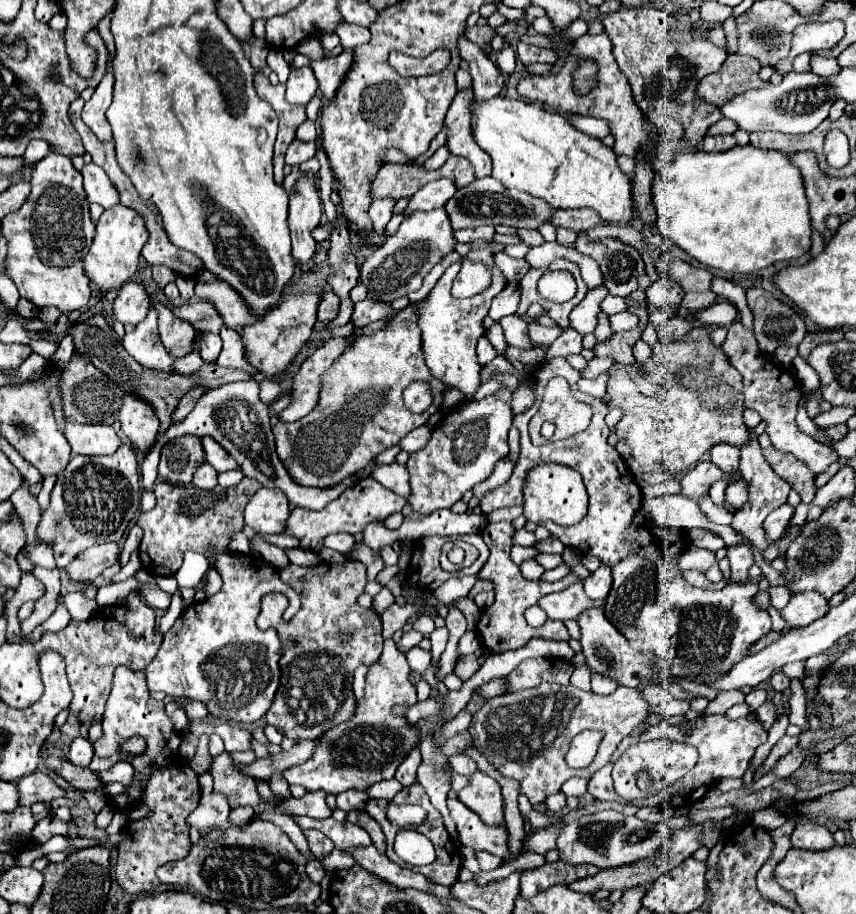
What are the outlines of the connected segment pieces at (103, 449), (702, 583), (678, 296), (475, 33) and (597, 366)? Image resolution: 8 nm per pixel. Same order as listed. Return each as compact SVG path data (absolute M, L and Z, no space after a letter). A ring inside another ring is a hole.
M66 423L62 429L72 453L78 455L110 455L120 447L120 437L108 425L74 425Z
M686 570L684 571L684 579L690 583L690 585L696 585L698 588L708 588L712 590L718 590L723 588L727 584L727 580L723 580L717 583L712 583L704 577L704 573L698 570Z
M670 277L658 279L646 289L646 299L658 309L676 309L684 297L684 289Z
M474 25L474 27L466 27L466 35L468 35L468 39L470 39L472 43L476 43L480 49L484 49L486 43L492 41L494 29L490 29L488 25L484 25L484 27Z
M594 358L588 362L588 368L582 373L587 379L597 377L600 373L607 372L612 366L614 360L612 358Z

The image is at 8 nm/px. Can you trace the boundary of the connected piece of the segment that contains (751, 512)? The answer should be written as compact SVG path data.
M752 435L750 439L750 445L742 447L740 449L740 473L742 473L742 479L748 483L748 501L734 513L734 519L732 519L732 529L740 535L744 535L746 539L752 541L752 545L756 545L760 551L766 551L766 547L770 545L770 539L764 535L764 519L780 505L786 503L786 497L788 497L788 483L778 477L772 467L768 465L768 461L764 459L762 455L762 449L758 445L758 439L756 435Z

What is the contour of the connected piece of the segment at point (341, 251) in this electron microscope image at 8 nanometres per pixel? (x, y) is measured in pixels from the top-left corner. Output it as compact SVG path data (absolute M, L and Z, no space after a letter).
M336 227L330 237L329 262L332 273L328 277L328 285L340 297L340 315L332 323L348 323L354 303L350 299L350 289L358 281L358 263L354 254L350 234L346 227Z

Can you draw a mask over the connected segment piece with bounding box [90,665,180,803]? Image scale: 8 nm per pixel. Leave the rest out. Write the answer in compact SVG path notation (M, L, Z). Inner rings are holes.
M118 665L114 671L114 687L112 687L112 693L108 697L104 719L102 719L102 737L92 743L94 745L94 759L90 763L90 769L110 769L114 763L118 763L122 759L130 761L134 767L134 779L126 785L124 795L130 797L130 803L142 801L150 775L156 769L170 767L170 765L176 765L180 761L180 757L178 757L180 747L178 749L174 745L172 745L172 749L168 747L174 741L180 741L178 731L174 729L172 719L164 713L164 703L150 699L148 687L144 683L144 671L132 671L126 665ZM132 735L140 735L148 741L148 749L142 757L118 753L120 743L124 743Z

